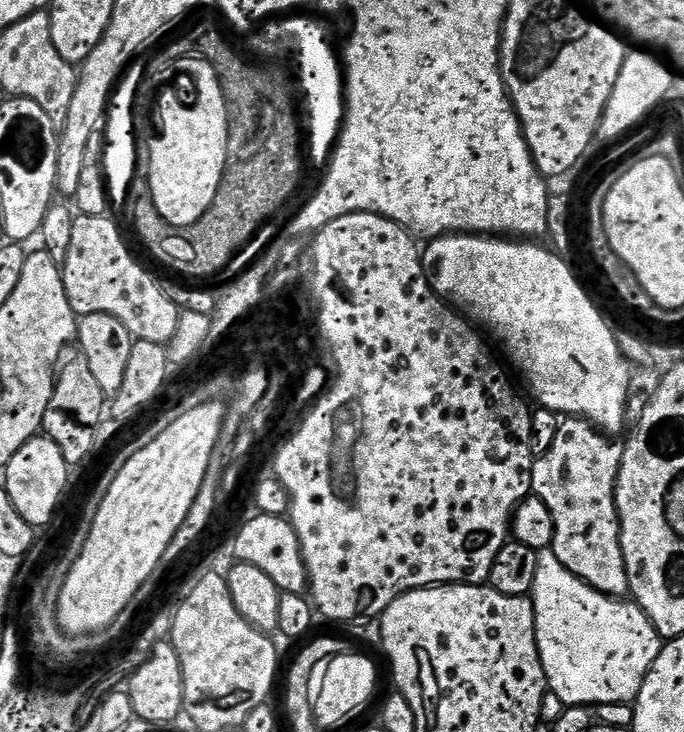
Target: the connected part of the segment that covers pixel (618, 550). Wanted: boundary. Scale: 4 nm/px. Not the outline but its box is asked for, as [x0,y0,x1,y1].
[532,418,629,598]

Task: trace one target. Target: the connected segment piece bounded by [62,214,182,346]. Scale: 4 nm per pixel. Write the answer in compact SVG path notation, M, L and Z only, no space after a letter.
M76 216L74 231L70 237L70 250L66 250L66 258L62 265L66 298L70 298L70 306L77 317L90 314L110 314L110 318L118 318L122 326L131 334L133 341L158 342L167 346L174 338L180 325L178 317L182 310L167 297L165 285L156 281L138 261L132 257L130 249L124 245L116 224L108 216Z

